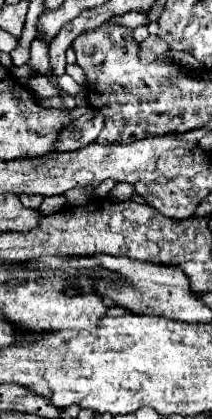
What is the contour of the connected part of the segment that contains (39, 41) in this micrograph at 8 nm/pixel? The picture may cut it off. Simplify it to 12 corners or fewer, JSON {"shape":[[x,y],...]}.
{"shape":[[33,39],[29,65],[47,75],[49,45]]}

